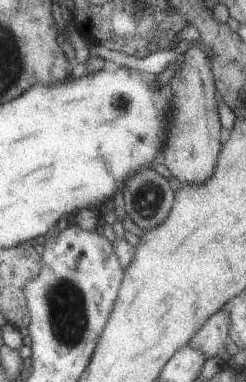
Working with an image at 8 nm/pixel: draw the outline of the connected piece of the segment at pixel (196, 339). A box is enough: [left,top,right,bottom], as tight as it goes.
[187,307,230,359]

